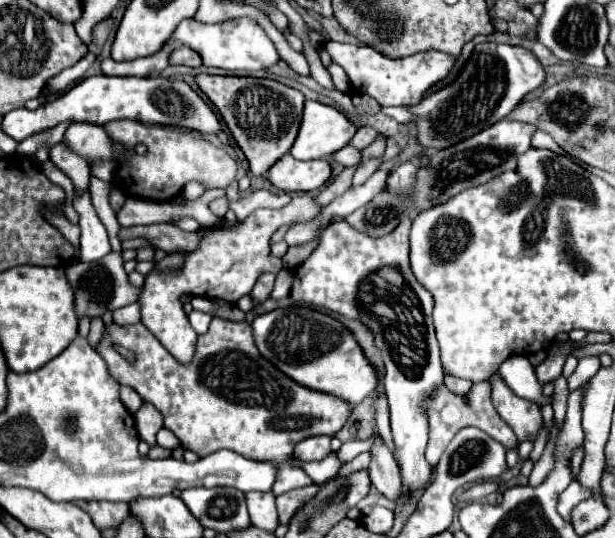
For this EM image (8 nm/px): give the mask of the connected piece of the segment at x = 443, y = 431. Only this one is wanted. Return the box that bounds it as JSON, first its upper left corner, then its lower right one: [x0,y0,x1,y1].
[423,381,517,467]

